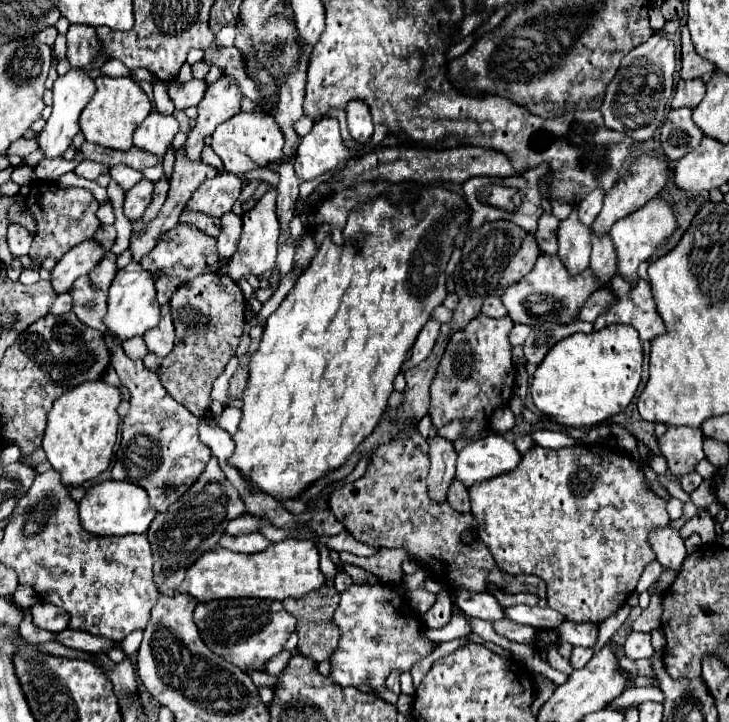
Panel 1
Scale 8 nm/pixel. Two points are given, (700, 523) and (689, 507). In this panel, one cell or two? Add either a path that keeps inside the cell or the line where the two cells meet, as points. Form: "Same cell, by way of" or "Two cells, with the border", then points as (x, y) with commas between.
Two cells, with the border (680, 530), (688, 520), (693, 518), (699, 512), (699, 509)

